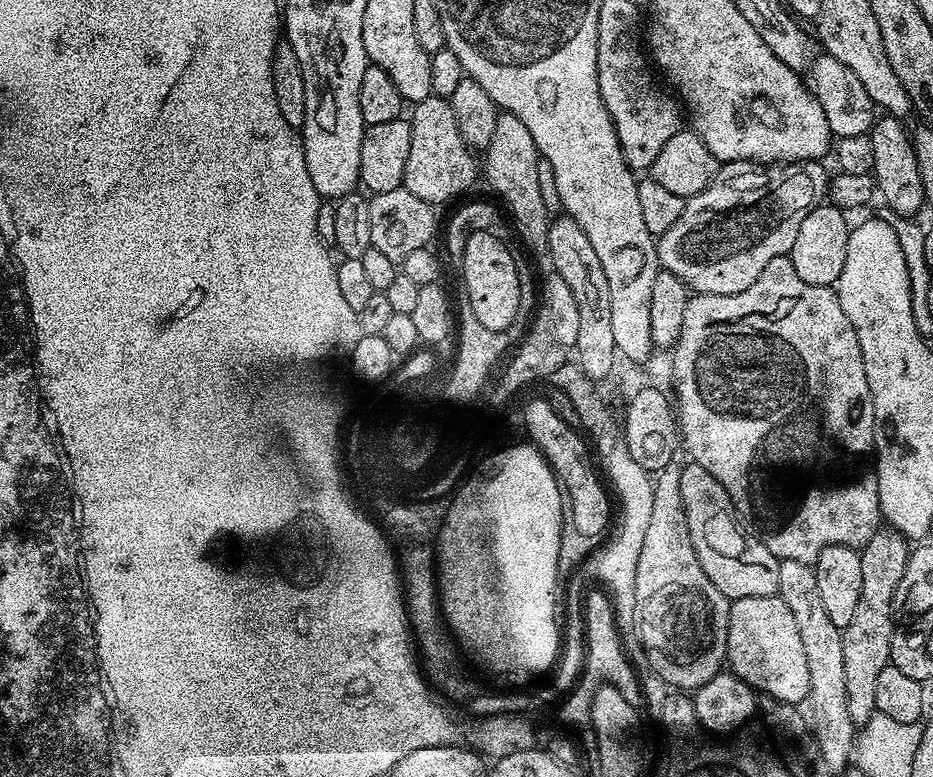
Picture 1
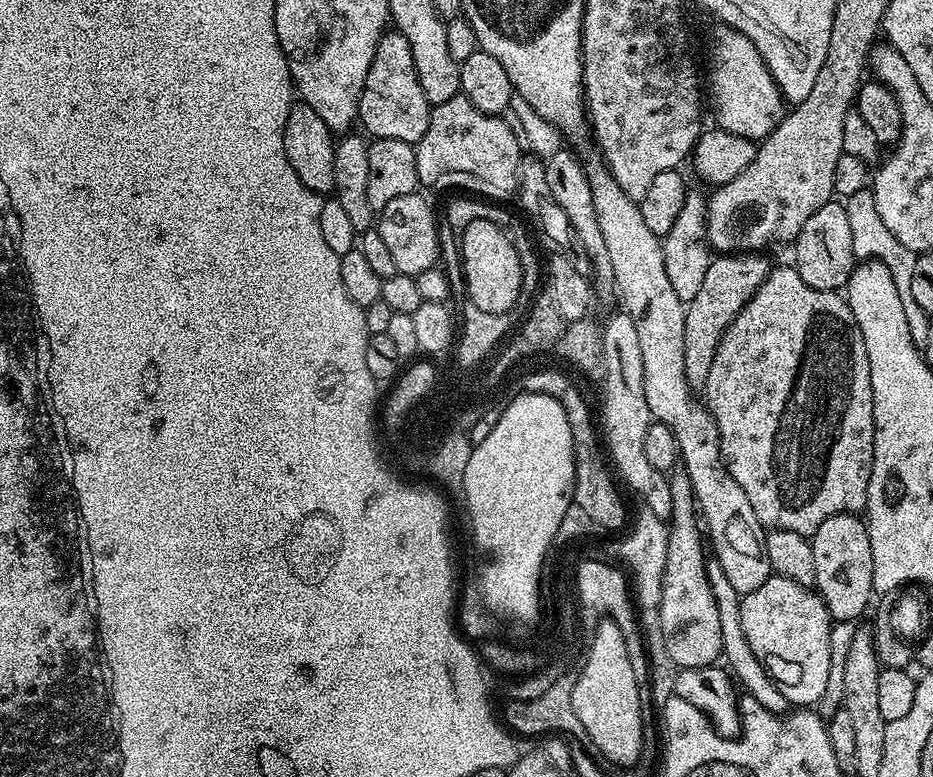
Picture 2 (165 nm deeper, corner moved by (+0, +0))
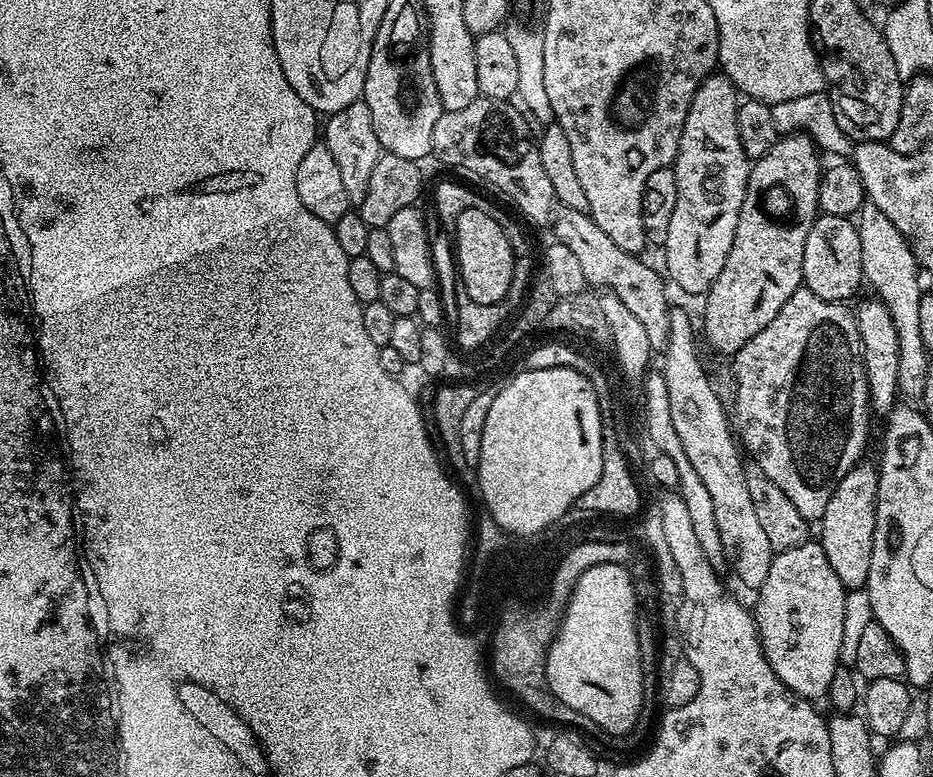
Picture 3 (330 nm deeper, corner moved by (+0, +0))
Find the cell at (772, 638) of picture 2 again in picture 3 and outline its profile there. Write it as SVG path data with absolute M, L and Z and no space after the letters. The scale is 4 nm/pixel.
M809 538L804 544L799 544L793 548L788 548L785 552L777 552L770 562L770 574L766 574L766 582L758 589L756 600L756 608L754 607L754 615L756 618L756 629L760 632L760 645L766 654L766 658L770 662L770 666L774 670L774 674L778 674L778 678L791 692L797 692L805 698L823 697L830 686L830 678L834 678L836 669L841 667L840 647L842 646L842 618L846 614L846 589L842 582L838 582L838 574L834 574L830 562L826 562L826 554L822 550L822 546L815 539Z

